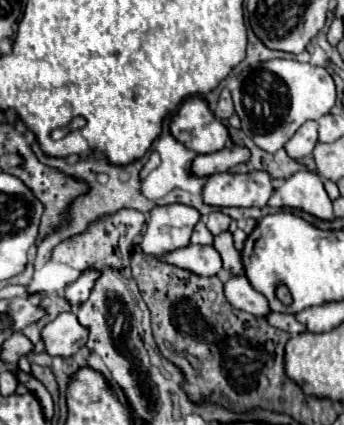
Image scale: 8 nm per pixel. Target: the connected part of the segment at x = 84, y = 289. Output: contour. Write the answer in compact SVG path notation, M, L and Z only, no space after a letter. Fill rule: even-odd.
M86 271L78 277L78 281L68 285L66 295L64 295L68 299L68 303L78 305L78 303L86 301L90 295L90 289L92 289L92 281L96 281L96 271Z

